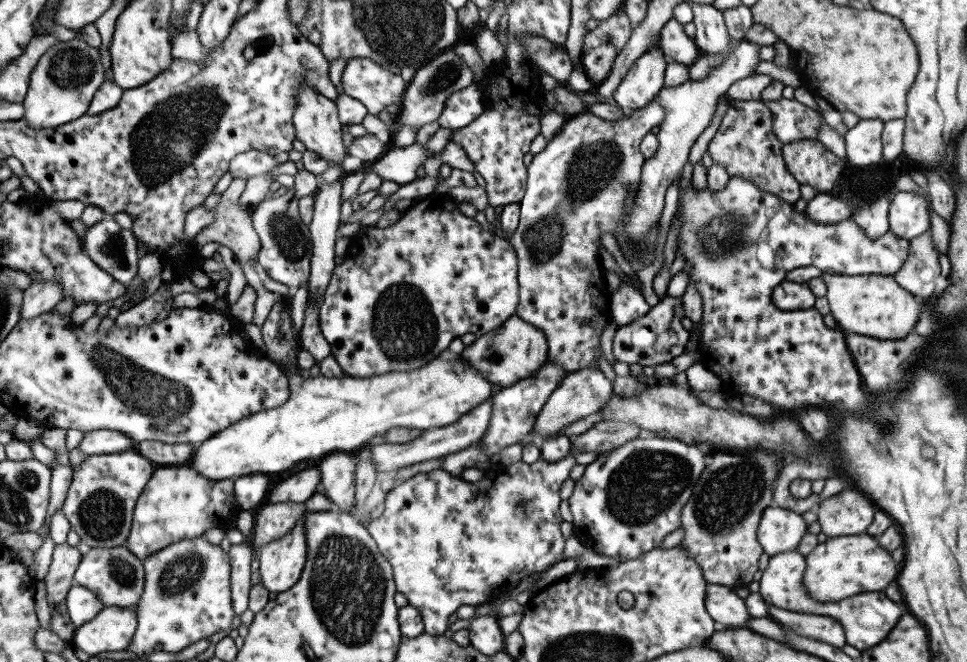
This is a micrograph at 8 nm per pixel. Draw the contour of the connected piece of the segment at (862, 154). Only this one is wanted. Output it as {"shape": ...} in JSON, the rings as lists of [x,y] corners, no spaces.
{"shape":[[[859,119],[853,127],[846,130],[846,165],[862,167],[882,162],[882,143],[880,135],[883,121],[877,119]]]}

